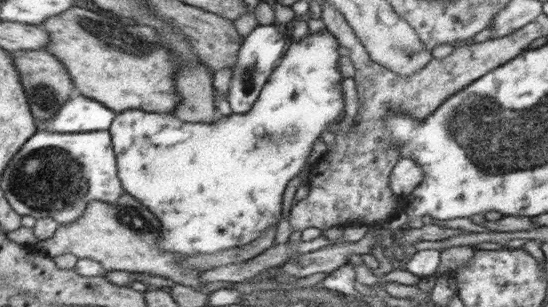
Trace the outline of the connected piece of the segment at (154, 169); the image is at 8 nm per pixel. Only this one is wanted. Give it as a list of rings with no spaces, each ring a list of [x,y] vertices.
[[[320,32],[320,34],[309,34],[298,42],[292,42],[289,50],[286,51],[285,57],[282,58],[277,68],[270,74],[265,86],[261,89],[257,102],[250,111],[244,114],[231,113],[227,116],[222,115],[220,120],[213,123],[195,123],[186,122],[178,118],[172,113],[146,112],[145,109],[132,108],[126,112],[117,113],[109,131],[113,136],[114,150],[117,154],[118,173],[120,173],[122,184],[124,184],[125,192],[135,196],[142,201],[150,210],[161,220],[161,235],[157,238],[160,240],[161,248],[177,252],[183,256],[196,256],[196,254],[214,254],[218,250],[226,250],[226,248],[236,248],[256,240],[258,236],[262,236],[270,226],[276,224],[282,216],[280,216],[280,200],[282,200],[282,190],[284,186],[303,173],[302,180],[307,181],[308,175],[304,174],[306,170],[306,158],[312,150],[314,138],[319,138],[322,132],[328,130],[330,124],[336,122],[336,118],[342,112],[342,92],[340,92],[340,80],[343,80],[339,67],[338,52],[336,52],[336,40],[332,34],[328,32]]]

